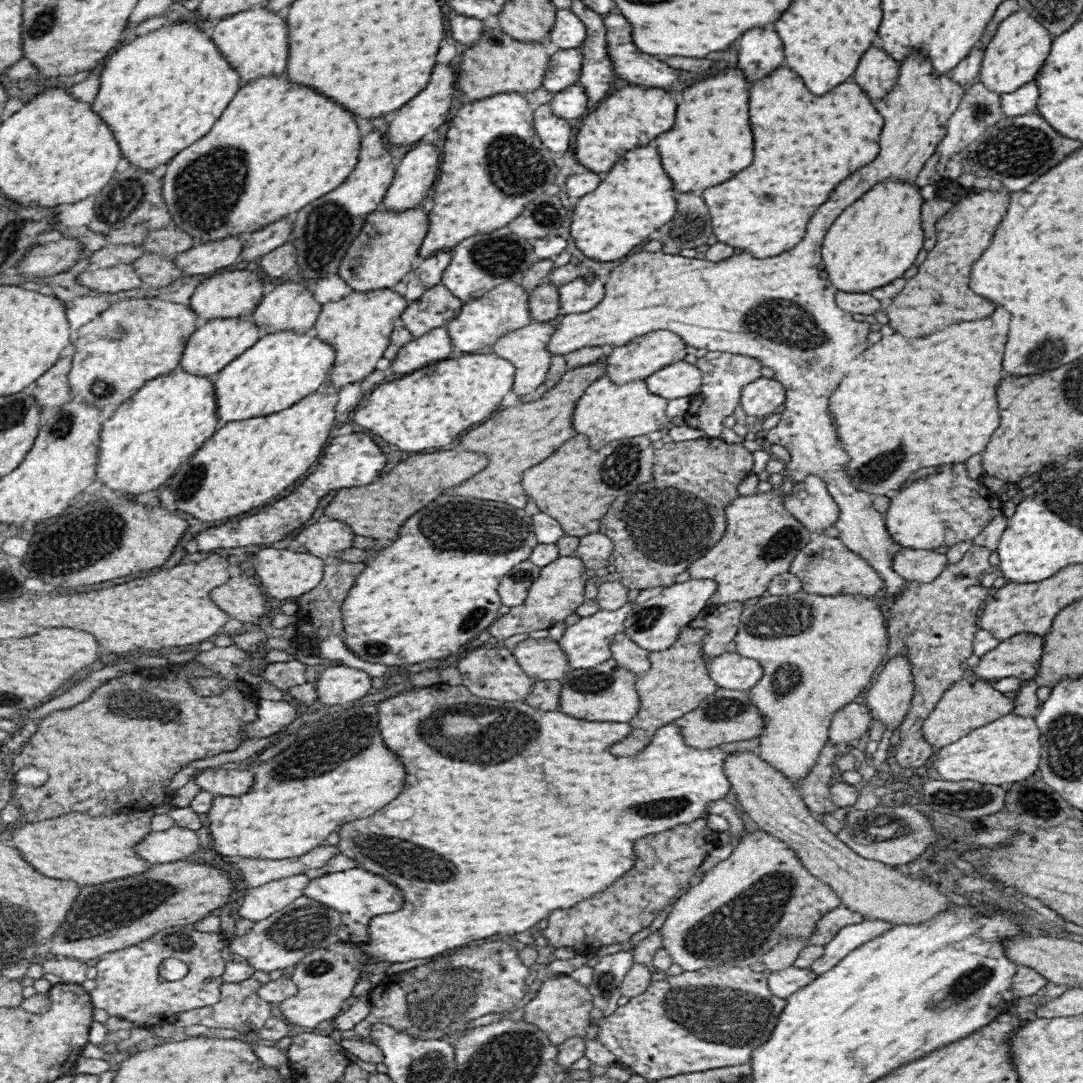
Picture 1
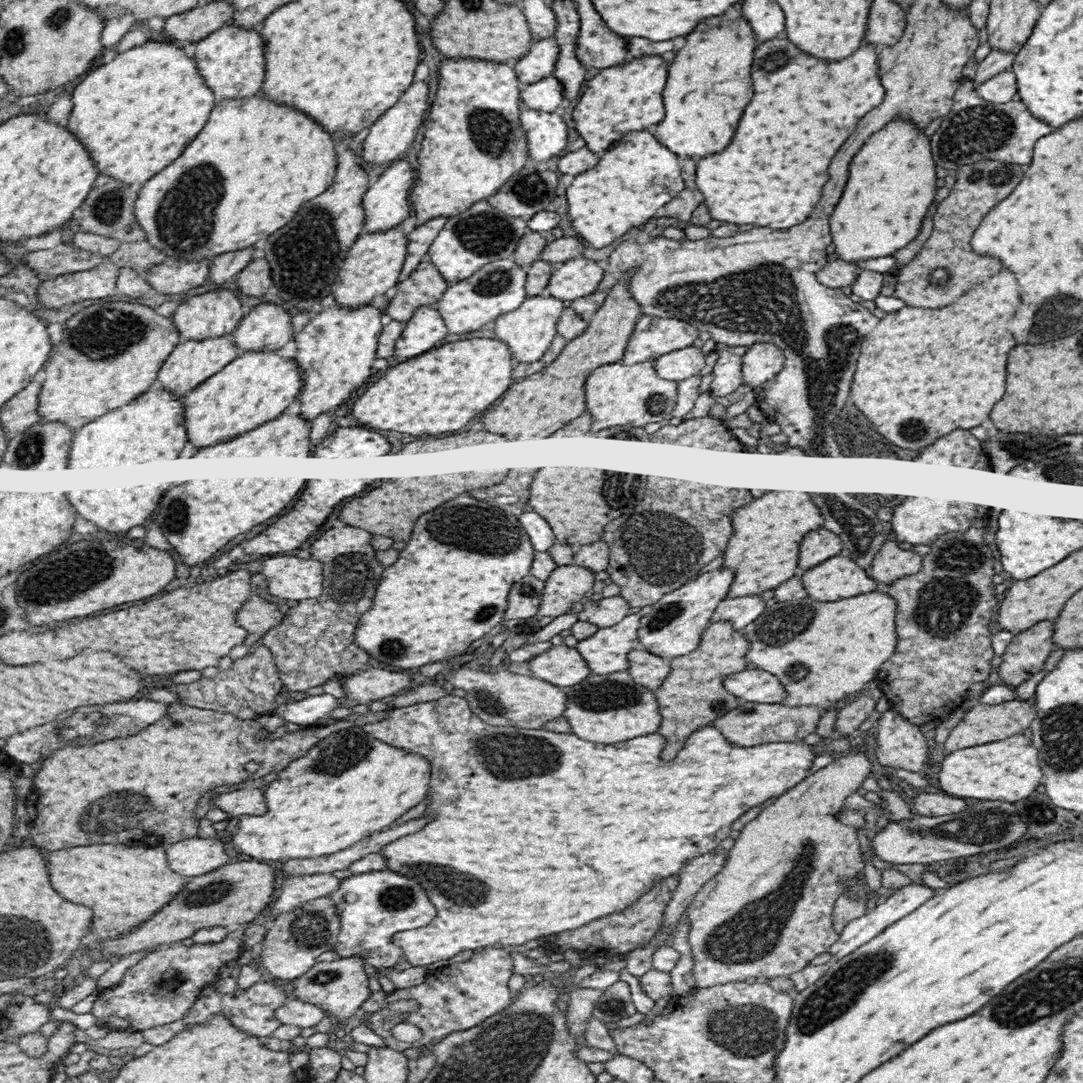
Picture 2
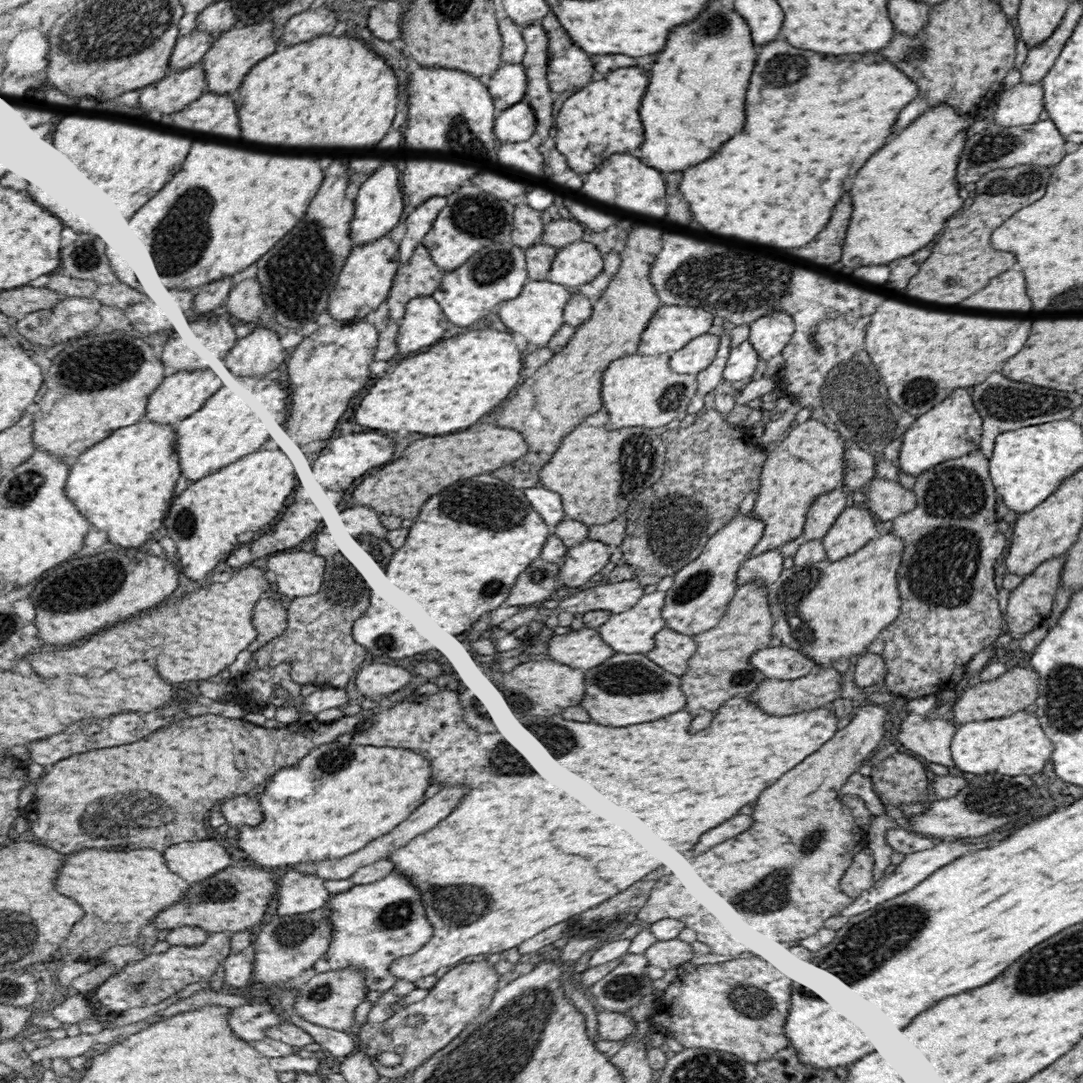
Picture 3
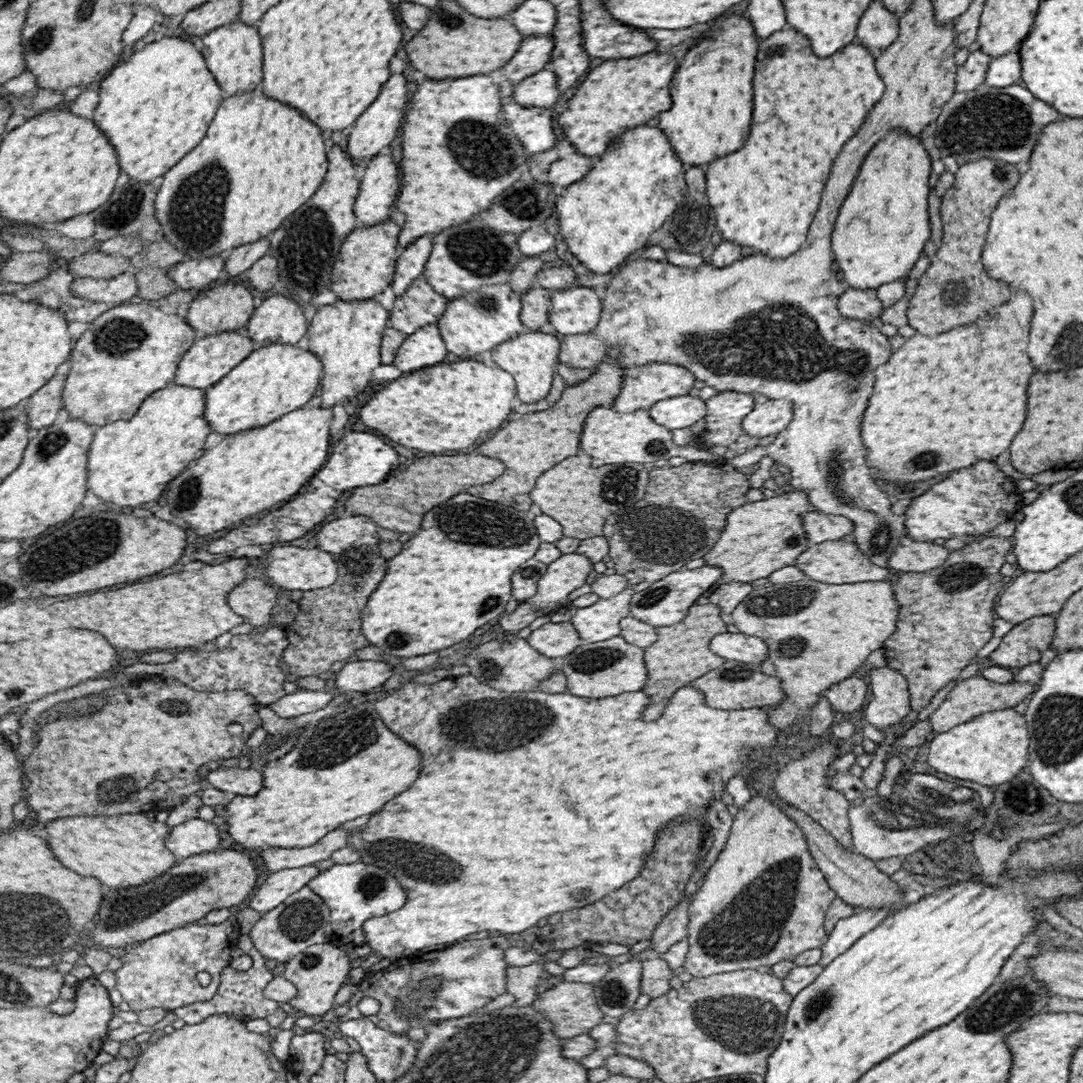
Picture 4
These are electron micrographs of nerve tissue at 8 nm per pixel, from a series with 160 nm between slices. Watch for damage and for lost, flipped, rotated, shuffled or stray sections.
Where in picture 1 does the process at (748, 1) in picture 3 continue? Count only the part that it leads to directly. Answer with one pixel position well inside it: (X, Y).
(760, 52)

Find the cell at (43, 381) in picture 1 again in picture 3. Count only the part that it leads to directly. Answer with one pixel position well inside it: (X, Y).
(18, 445)

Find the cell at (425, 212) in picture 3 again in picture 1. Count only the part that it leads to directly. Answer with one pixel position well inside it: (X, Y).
(430, 272)

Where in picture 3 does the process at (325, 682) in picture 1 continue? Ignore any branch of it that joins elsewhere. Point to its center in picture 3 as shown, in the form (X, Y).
(378, 682)

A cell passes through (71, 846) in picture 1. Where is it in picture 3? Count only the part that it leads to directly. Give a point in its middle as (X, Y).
(124, 891)

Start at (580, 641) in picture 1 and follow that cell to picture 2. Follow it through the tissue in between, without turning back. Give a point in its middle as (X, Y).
(606, 652)

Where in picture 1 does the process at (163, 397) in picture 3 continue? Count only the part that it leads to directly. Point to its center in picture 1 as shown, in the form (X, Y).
(219, 342)

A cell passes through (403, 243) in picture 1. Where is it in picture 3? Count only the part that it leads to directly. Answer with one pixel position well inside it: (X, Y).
(367, 281)

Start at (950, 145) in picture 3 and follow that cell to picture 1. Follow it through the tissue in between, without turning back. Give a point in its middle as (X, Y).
(875, 241)

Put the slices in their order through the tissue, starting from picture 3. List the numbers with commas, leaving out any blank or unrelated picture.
3, 2, 4, 1

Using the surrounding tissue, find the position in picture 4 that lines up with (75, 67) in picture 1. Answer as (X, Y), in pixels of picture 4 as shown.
(89, 66)

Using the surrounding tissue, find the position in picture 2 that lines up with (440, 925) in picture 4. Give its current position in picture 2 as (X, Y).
(459, 937)

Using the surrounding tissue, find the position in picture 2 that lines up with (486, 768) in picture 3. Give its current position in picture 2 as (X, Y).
(496, 768)

